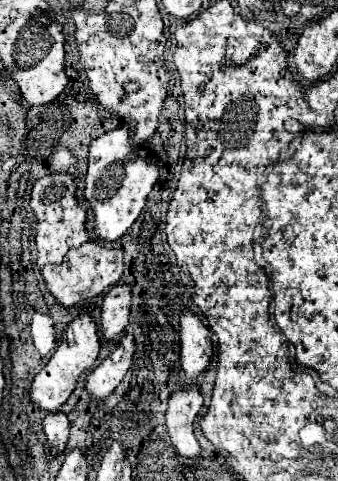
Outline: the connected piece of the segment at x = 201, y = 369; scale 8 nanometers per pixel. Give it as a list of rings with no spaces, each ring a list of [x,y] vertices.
[[[190,309],[180,313],[180,365],[188,379],[206,373],[212,359],[212,339],[208,327]]]

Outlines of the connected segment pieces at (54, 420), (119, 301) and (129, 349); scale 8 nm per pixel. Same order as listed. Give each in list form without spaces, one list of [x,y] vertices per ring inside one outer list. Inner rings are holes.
[[[56,411],[56,413],[50,413],[42,421],[42,425],[44,425],[44,433],[48,437],[48,443],[54,445],[54,453],[56,453],[56,449],[58,449],[58,453],[62,453],[66,447],[66,441],[68,441],[68,431],[70,431],[68,417],[62,411]]]
[[[118,283],[114,285],[102,303],[102,333],[104,337],[116,337],[128,325],[132,303],[130,285]]]
[[[132,333],[122,335],[118,341],[118,347],[88,375],[86,391],[96,399],[108,397],[118,387],[126,371],[130,369],[134,351],[136,351],[134,335]]]

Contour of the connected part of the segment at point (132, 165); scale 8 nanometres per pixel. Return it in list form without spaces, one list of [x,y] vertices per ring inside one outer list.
[[[122,125],[118,129],[112,129],[90,145],[90,165],[86,173],[86,189],[84,199],[88,201],[94,217],[96,217],[96,233],[98,239],[104,243],[120,239],[132,223],[138,219],[140,211],[146,205],[148,193],[156,185],[156,181],[162,175],[160,161],[152,161],[148,155],[138,157],[132,149],[130,137],[128,137],[128,125]]]

